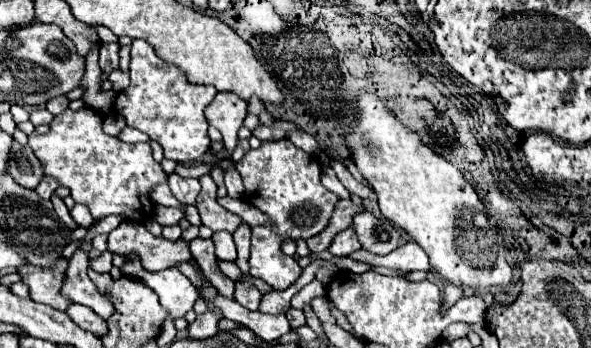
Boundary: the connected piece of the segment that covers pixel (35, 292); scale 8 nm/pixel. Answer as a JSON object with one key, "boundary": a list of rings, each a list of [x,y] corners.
{"boundary":[[[59,257],[57,265],[51,267],[51,269],[39,269],[31,263],[25,263],[17,269],[17,273],[19,273],[21,281],[29,285],[33,301],[51,305],[53,309],[59,309],[59,311],[65,311],[71,303],[69,299],[65,299],[59,293],[61,281],[65,277],[65,269],[67,269],[67,259]]]}

